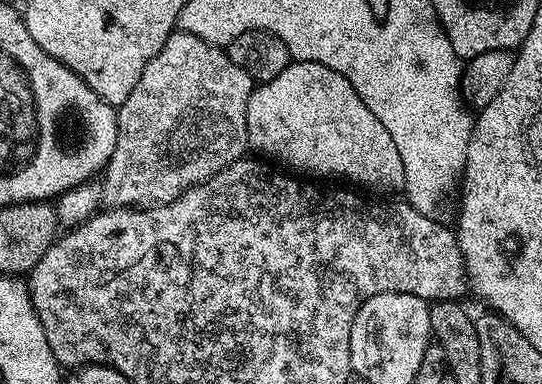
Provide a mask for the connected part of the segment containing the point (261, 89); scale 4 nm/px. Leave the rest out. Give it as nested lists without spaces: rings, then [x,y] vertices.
[[[293,60],[273,80],[258,83],[249,96],[245,124],[248,147],[256,150],[256,155],[284,162],[279,164],[300,170],[295,171],[300,175],[340,178],[340,183],[364,186],[367,192],[402,191],[407,185],[405,164],[401,164],[397,144],[393,144],[385,124],[369,112],[353,84],[341,72],[325,68],[325,64]]]

